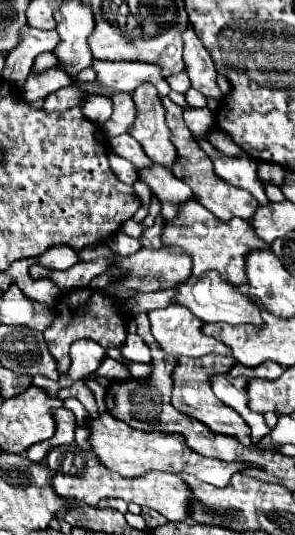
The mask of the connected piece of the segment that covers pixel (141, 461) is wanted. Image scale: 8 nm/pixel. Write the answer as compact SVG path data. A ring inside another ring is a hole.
M103 413L99 419L91 419L89 423L89 445L95 451L99 463L123 477L139 477L147 471L165 471L165 473L189 473L197 479L211 483L215 487L225 487L233 473L241 471L241 463L227 463L221 459L201 457L199 453L193 453L181 435L175 433L161 433L161 431L139 431L123 421L117 421L109 413Z

